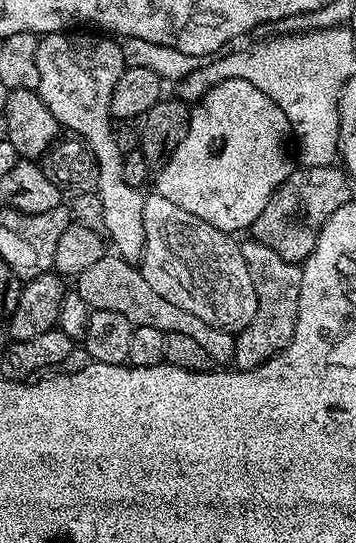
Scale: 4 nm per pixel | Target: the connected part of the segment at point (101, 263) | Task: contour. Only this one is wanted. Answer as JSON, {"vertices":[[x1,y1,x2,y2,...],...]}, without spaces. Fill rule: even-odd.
{"vertices":[[106,253,102,259,95,261,95,265,83,269,83,273,76,276,75,283,75,294,83,297,83,301,92,310,111,309,111,313,123,313,123,317,127,317,127,321,131,321,134,327,151,325,151,329,159,329,165,333,183,333,192,337,206,353,211,353,214,364,232,364,235,339,230,332,215,325,207,325,207,321,195,317,195,313,187,313,187,309,179,309,179,305,159,297,159,293,155,293,155,289,147,285,140,270,120,255]]}

